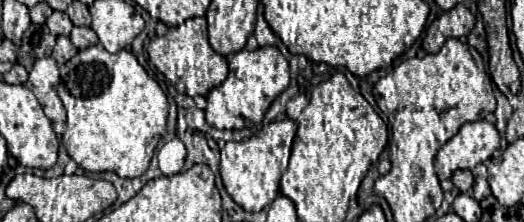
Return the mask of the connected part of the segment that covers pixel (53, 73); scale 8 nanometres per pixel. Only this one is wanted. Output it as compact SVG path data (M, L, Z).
M40 58L34 62L30 76L28 76L28 82L24 84L38 98L38 102L44 108L46 118L52 124L66 122L66 110L56 94L58 82L60 82L60 74L58 74L56 60L54 58Z

